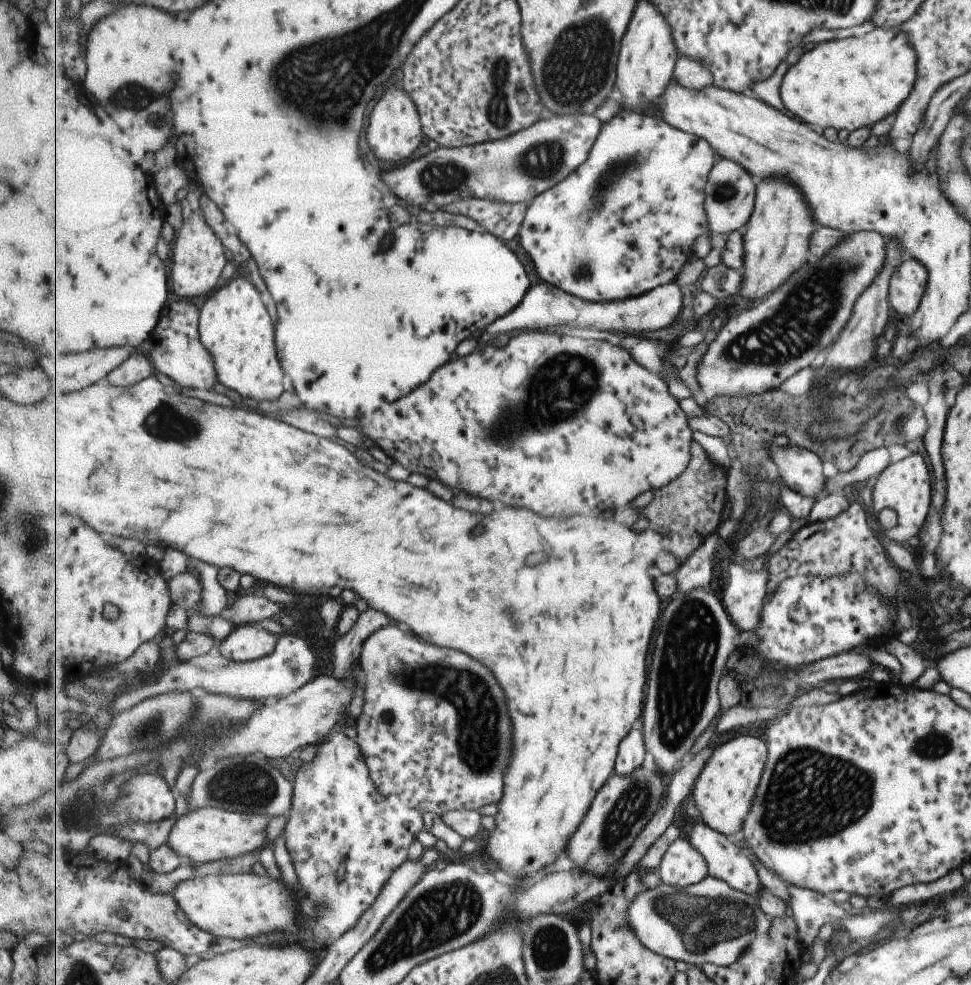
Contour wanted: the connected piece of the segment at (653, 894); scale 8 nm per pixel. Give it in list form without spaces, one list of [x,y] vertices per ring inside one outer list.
[[[710,874],[705,880],[687,888],[672,887],[661,882],[659,887],[641,893],[633,901],[625,918],[647,948],[661,956],[672,958],[674,961],[683,960],[689,966],[695,965],[699,968],[705,963],[731,966],[749,947],[753,947],[755,942],[771,938],[775,930],[772,918],[761,908],[757,897],[738,891],[725,880]]]

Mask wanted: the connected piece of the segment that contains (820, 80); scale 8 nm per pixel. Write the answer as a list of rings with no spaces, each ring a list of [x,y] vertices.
[[[877,27],[861,38],[847,37],[839,42],[825,41],[816,44],[811,52],[803,54],[797,66],[787,72],[787,78],[781,81],[779,94],[783,94],[783,102],[787,104],[787,108],[809,124],[821,128],[831,126],[835,130],[843,128],[851,132],[863,126],[870,127],[881,118],[896,112],[906,96],[909,96],[915,79],[915,51],[906,36],[902,35],[897,27],[889,27],[886,30]]]

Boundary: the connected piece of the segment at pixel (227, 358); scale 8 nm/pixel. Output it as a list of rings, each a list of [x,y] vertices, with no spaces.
[[[237,276],[237,278],[230,279],[229,282],[222,288],[218,289],[213,295],[209,296],[202,304],[200,308],[200,335],[203,344],[209,349],[209,352],[213,355],[214,361],[218,368],[218,375],[221,376],[219,382],[223,382],[223,385],[229,387],[231,390],[239,392],[240,396],[245,396],[245,398],[253,398],[253,400],[274,400],[281,398],[281,394],[285,392],[286,384],[283,384],[283,378],[285,378],[284,366],[279,362],[280,358],[277,356],[277,346],[275,346],[275,322],[273,318],[269,316],[267,312],[267,306],[263,304],[261,300],[261,294],[259,290],[253,286],[253,282],[250,278],[243,278],[243,276]]]

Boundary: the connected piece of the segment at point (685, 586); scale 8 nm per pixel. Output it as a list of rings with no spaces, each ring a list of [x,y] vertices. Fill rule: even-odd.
[[[717,533],[705,538],[705,542],[685,560],[676,572],[673,573],[677,580],[678,593],[690,593],[693,589],[713,590],[713,558],[714,547],[717,542]]]

